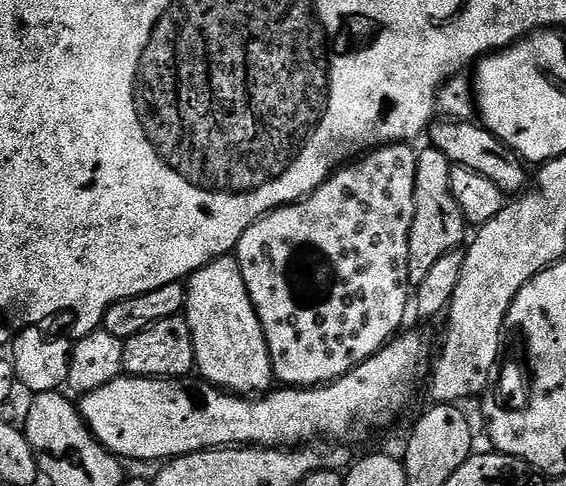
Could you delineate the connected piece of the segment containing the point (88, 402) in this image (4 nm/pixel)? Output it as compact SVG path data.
M405 333L340 379L313 389L278 387L251 399L201 380L123 375L85 394L80 412L94 438L127 462L162 463L187 453L227 447L302 447L317 442L318 433L346 437L353 429L388 424L409 403L426 361L426 345L420 334Z

